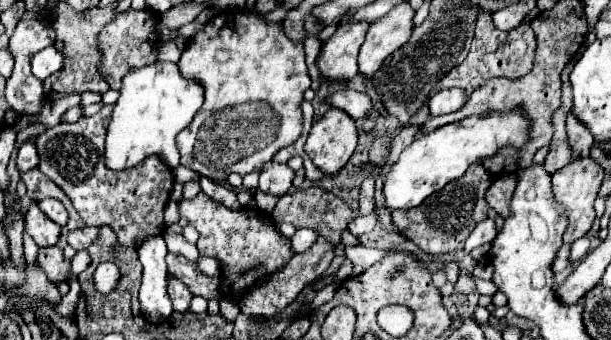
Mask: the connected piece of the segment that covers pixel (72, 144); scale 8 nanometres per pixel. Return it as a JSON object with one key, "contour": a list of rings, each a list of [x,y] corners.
{"contour":[[[106,104],[98,114],[84,116],[74,124],[56,124],[36,138],[40,154],[40,170],[54,180],[72,200],[80,218],[88,226],[108,224],[122,248],[138,248],[146,238],[164,232],[162,210],[170,200],[174,172],[160,156],[148,156],[134,168],[110,170],[104,158],[106,128],[112,118],[114,104]]]}

